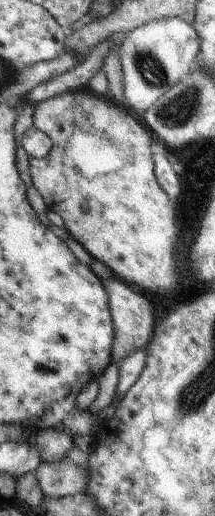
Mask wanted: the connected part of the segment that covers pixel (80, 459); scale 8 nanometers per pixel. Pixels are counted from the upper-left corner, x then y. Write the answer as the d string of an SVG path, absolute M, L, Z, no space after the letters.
M71 446L69 453L62 459L38 465L34 469L34 478L36 478L36 484L41 490L42 497L50 500L59 499L66 495L83 494L88 478L87 462L87 454Z

